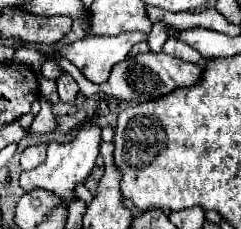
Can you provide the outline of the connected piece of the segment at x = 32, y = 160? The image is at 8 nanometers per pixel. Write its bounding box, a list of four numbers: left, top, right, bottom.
[20,144,46,170]

